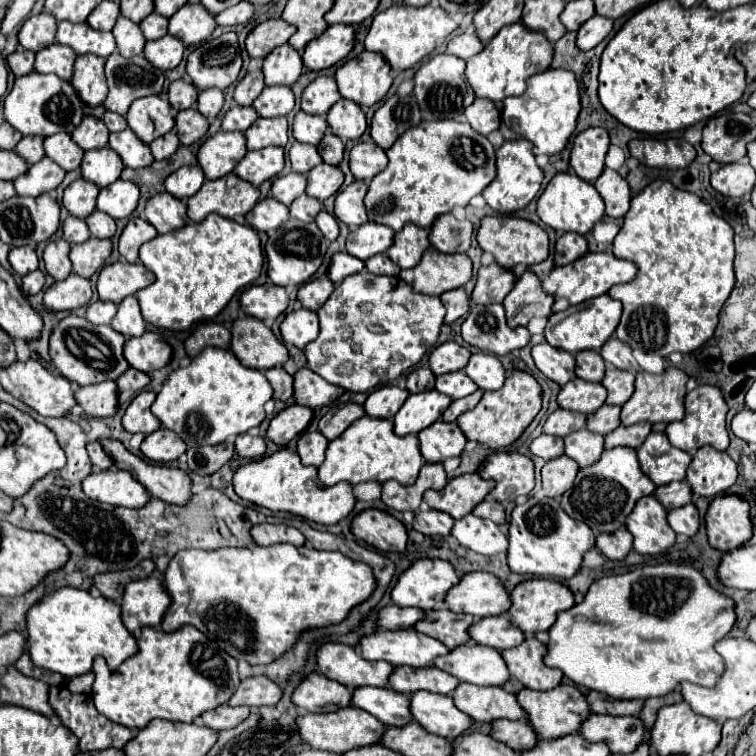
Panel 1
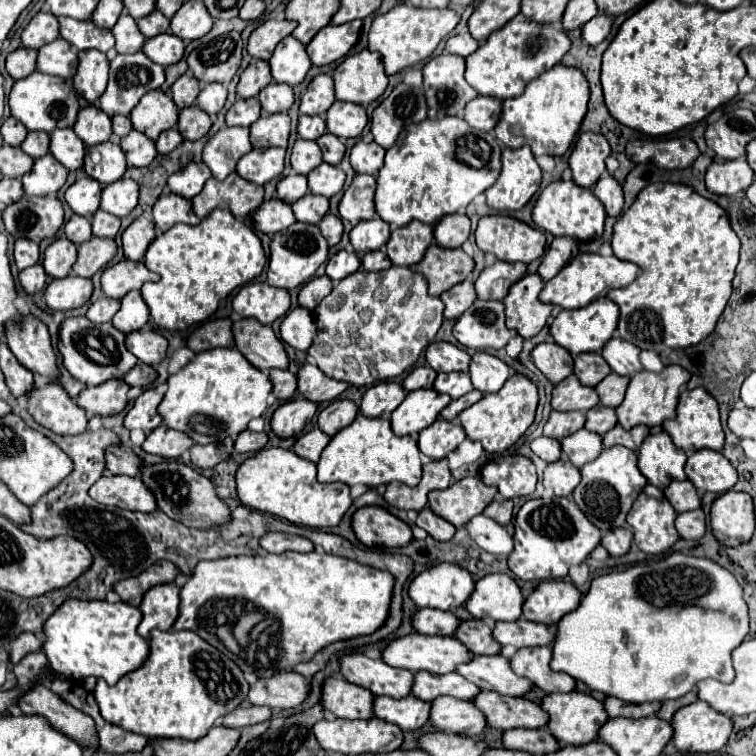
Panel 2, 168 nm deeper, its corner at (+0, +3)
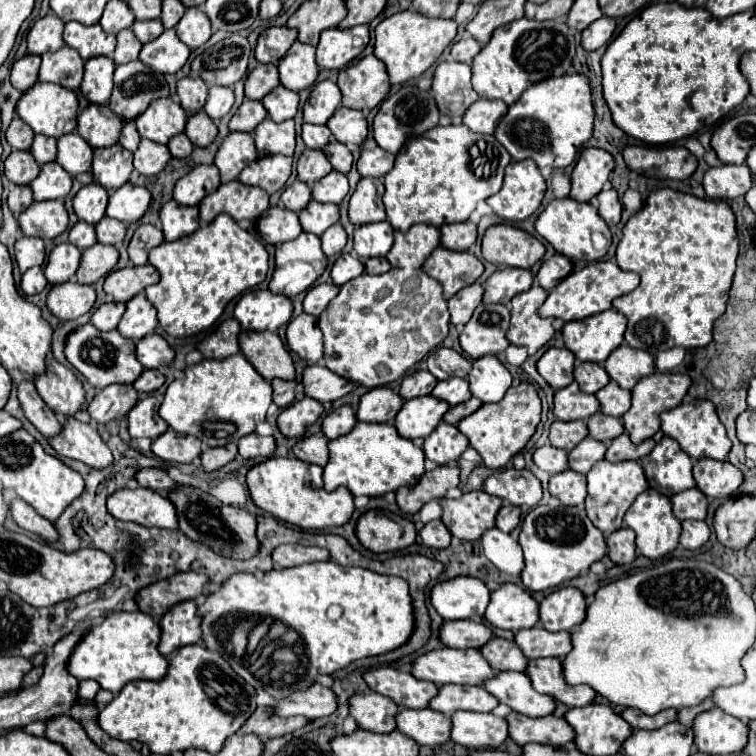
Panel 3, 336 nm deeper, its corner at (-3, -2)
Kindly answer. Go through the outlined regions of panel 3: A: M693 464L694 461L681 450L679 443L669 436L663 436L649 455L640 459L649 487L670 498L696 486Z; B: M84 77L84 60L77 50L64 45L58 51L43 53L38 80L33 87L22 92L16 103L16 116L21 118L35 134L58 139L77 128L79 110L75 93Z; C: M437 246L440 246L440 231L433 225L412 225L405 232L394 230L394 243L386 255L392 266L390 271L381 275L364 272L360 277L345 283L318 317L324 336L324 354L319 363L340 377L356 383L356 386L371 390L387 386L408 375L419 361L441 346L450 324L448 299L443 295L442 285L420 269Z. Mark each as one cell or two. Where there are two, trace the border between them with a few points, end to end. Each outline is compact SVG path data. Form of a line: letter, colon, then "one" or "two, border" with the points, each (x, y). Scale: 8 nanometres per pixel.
A: one
B: two, border (37, 80), (56, 82), (74, 91)
C: two, border (392, 268), (406, 269), (419, 268)

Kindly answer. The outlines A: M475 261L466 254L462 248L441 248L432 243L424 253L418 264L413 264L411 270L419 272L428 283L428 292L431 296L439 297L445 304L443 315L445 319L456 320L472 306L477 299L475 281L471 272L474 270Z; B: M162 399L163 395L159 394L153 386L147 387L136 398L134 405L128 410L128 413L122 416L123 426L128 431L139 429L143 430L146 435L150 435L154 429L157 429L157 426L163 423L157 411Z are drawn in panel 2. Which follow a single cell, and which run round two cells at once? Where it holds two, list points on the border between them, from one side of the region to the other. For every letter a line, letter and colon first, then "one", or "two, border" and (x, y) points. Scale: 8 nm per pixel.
A: two, border (471, 278), (466, 278), (446, 289), (439, 297)
B: one

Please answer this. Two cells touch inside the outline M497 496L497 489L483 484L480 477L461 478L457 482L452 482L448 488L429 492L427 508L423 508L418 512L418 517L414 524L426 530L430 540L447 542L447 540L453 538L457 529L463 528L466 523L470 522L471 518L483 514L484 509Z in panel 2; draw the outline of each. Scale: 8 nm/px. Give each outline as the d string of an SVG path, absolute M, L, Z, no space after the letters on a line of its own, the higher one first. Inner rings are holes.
M465 477L452 482L448 488L429 492L427 507L461 529L471 518L483 514L497 496L497 489L483 484L480 477Z
M430 507L423 508L418 512L418 517L414 524L426 530L430 540L437 542L447 542L447 540L451 540L455 532L457 532L457 528L455 528L453 524L441 518L441 516L437 516L435 512L432 512Z

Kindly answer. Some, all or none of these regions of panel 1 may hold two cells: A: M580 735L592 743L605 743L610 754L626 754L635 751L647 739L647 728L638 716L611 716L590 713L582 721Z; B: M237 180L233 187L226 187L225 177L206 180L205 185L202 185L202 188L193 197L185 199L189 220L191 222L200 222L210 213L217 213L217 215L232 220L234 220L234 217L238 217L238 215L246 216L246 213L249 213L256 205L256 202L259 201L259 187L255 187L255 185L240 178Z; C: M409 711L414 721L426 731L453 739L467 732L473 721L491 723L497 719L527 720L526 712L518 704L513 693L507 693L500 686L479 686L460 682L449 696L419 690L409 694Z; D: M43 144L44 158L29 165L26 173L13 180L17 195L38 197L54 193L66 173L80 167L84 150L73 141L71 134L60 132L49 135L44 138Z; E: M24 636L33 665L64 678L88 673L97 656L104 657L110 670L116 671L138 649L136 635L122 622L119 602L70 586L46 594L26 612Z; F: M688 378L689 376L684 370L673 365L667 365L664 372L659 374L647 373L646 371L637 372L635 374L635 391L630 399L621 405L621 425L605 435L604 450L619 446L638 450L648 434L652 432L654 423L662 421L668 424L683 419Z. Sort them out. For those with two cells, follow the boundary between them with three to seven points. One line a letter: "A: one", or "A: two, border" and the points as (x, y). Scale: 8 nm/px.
A: one
B: one
C: two, border (449, 695), (451, 701), (473, 720)
D: two, border (44, 156), (59, 164), (66, 172)
E: one
F: two, border (653, 423), (641, 420), (632, 424), (621, 425)

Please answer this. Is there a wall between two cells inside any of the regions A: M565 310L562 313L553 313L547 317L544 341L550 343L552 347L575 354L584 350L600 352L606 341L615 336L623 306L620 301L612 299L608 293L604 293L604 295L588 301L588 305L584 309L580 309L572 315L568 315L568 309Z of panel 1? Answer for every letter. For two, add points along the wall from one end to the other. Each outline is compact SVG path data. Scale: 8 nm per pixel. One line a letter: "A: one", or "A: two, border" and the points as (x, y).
A: one

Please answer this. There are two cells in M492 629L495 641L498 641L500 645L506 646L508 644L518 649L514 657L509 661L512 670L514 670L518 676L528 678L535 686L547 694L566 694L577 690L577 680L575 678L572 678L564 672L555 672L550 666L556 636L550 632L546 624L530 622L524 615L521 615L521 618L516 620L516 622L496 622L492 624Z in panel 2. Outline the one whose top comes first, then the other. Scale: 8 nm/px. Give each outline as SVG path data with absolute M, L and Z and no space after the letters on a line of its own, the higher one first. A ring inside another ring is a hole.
M521 615L516 622L496 622L492 624L495 641L500 645L515 646L516 649L548 646L553 649L556 636L546 624L530 622Z
M536 646L518 649L509 662L518 676L528 678L547 694L576 691L577 680L564 672L555 672L550 666L551 658L551 648Z

